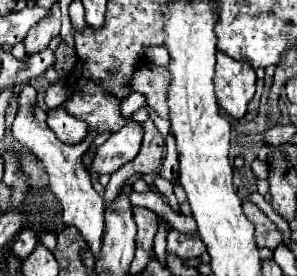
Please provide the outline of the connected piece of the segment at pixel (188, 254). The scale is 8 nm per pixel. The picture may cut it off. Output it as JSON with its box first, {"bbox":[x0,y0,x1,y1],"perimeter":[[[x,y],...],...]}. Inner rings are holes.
{"bbox":[168,230,206,260],"perimeter":[[[178,230],[168,232],[168,252],[176,254],[182,260],[198,258],[206,250],[204,242],[198,238],[198,234],[182,234]]]}

